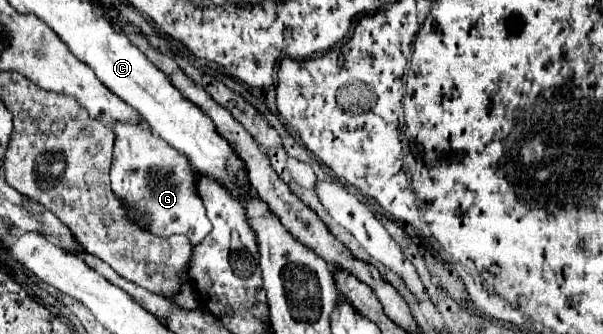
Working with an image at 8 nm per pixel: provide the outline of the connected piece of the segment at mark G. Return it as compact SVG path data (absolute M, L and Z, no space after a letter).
M118 124L114 128L114 160L112 160L112 190L118 198L134 204L138 216L150 216L150 232L162 238L184 234L196 246L210 232L210 220L204 204L194 190L194 168L184 154L166 144L160 136L140 126Z

